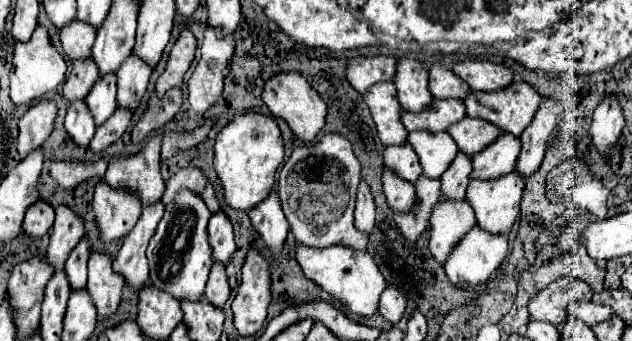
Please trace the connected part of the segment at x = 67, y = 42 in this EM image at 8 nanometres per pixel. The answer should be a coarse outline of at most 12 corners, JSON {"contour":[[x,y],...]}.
{"contour":[[72,19],[60,29],[70,59],[90,57],[96,29]]}

